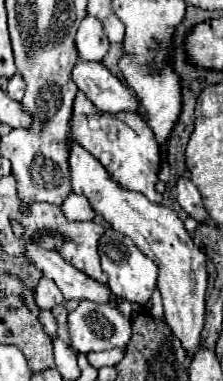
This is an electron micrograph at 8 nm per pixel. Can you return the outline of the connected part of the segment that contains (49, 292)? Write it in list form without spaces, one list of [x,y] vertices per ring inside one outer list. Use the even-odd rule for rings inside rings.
[[[41,277],[39,285],[35,289],[35,301],[37,301],[39,309],[53,309],[55,305],[63,303],[63,293],[55,281],[51,281],[49,277]]]

